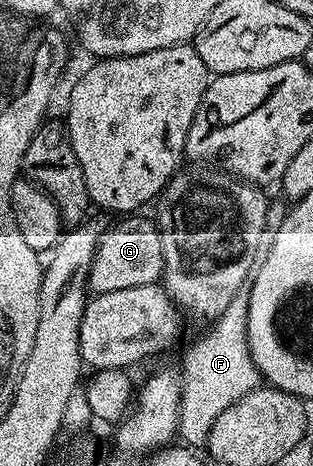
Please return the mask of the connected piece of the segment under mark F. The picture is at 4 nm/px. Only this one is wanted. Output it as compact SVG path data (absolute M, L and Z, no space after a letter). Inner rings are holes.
M257 262L250 269L249 274L242 281L241 287L233 298L229 301L222 315L214 320L214 325L208 335L203 336L195 342L187 351L182 367L179 367L180 392L179 392L179 419L177 433L186 446L200 448L207 442L209 431L212 430L213 423L217 421L217 416L225 411L226 407L231 406L239 398L254 390L261 381L261 374L255 365L255 361L248 351L247 323L249 295L252 285L256 282L257 274L260 271L261 263Z

